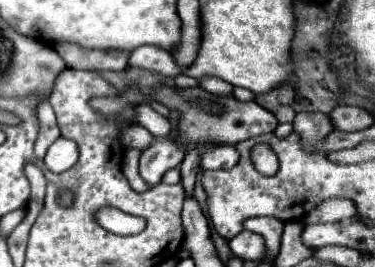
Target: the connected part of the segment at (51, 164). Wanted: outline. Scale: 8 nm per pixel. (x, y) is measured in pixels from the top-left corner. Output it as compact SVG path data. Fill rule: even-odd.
M59 137L51 147L49 147L45 159L47 169L51 169L53 173L63 173L67 169L71 169L77 161L79 153L77 153L77 145L65 137Z

